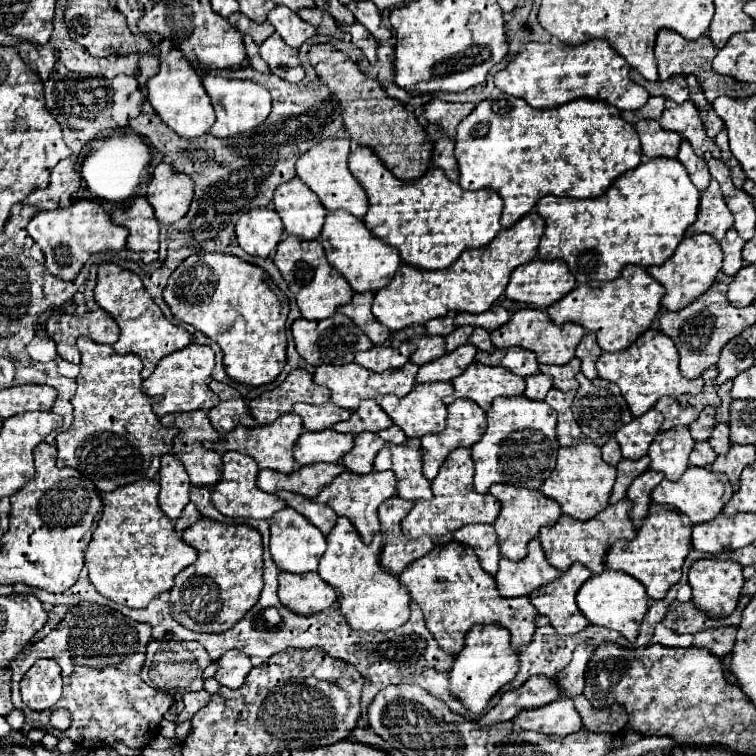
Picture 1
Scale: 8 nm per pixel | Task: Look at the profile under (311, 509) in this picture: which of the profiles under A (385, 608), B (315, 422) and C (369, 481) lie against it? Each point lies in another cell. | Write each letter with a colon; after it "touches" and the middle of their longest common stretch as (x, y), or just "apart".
A: touches (333, 527)
B: apart
C: touches (326, 505)

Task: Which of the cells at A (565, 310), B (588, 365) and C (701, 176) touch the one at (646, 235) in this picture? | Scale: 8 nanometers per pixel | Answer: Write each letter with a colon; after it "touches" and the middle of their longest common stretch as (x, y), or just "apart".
A: touches (616, 276)
B: apart
C: touches (688, 175)

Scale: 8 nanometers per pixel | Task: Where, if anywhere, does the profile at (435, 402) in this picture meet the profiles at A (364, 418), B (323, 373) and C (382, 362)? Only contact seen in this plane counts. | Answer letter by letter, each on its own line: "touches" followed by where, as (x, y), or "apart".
A: touches (385, 411)
B: touches (397, 395)
C: apart

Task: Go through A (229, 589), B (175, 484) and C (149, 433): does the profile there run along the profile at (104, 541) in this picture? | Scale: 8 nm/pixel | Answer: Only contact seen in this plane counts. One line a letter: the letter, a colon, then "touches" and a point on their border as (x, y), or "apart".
A: touches (187, 565)
B: touches (158, 502)
C: touches (128, 483)

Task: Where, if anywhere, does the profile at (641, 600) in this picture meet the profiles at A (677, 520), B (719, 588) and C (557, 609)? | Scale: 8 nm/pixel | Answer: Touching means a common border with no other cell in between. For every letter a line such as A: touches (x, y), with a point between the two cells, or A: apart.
A: touches (633, 578)
B: apart
C: touches (577, 603)

